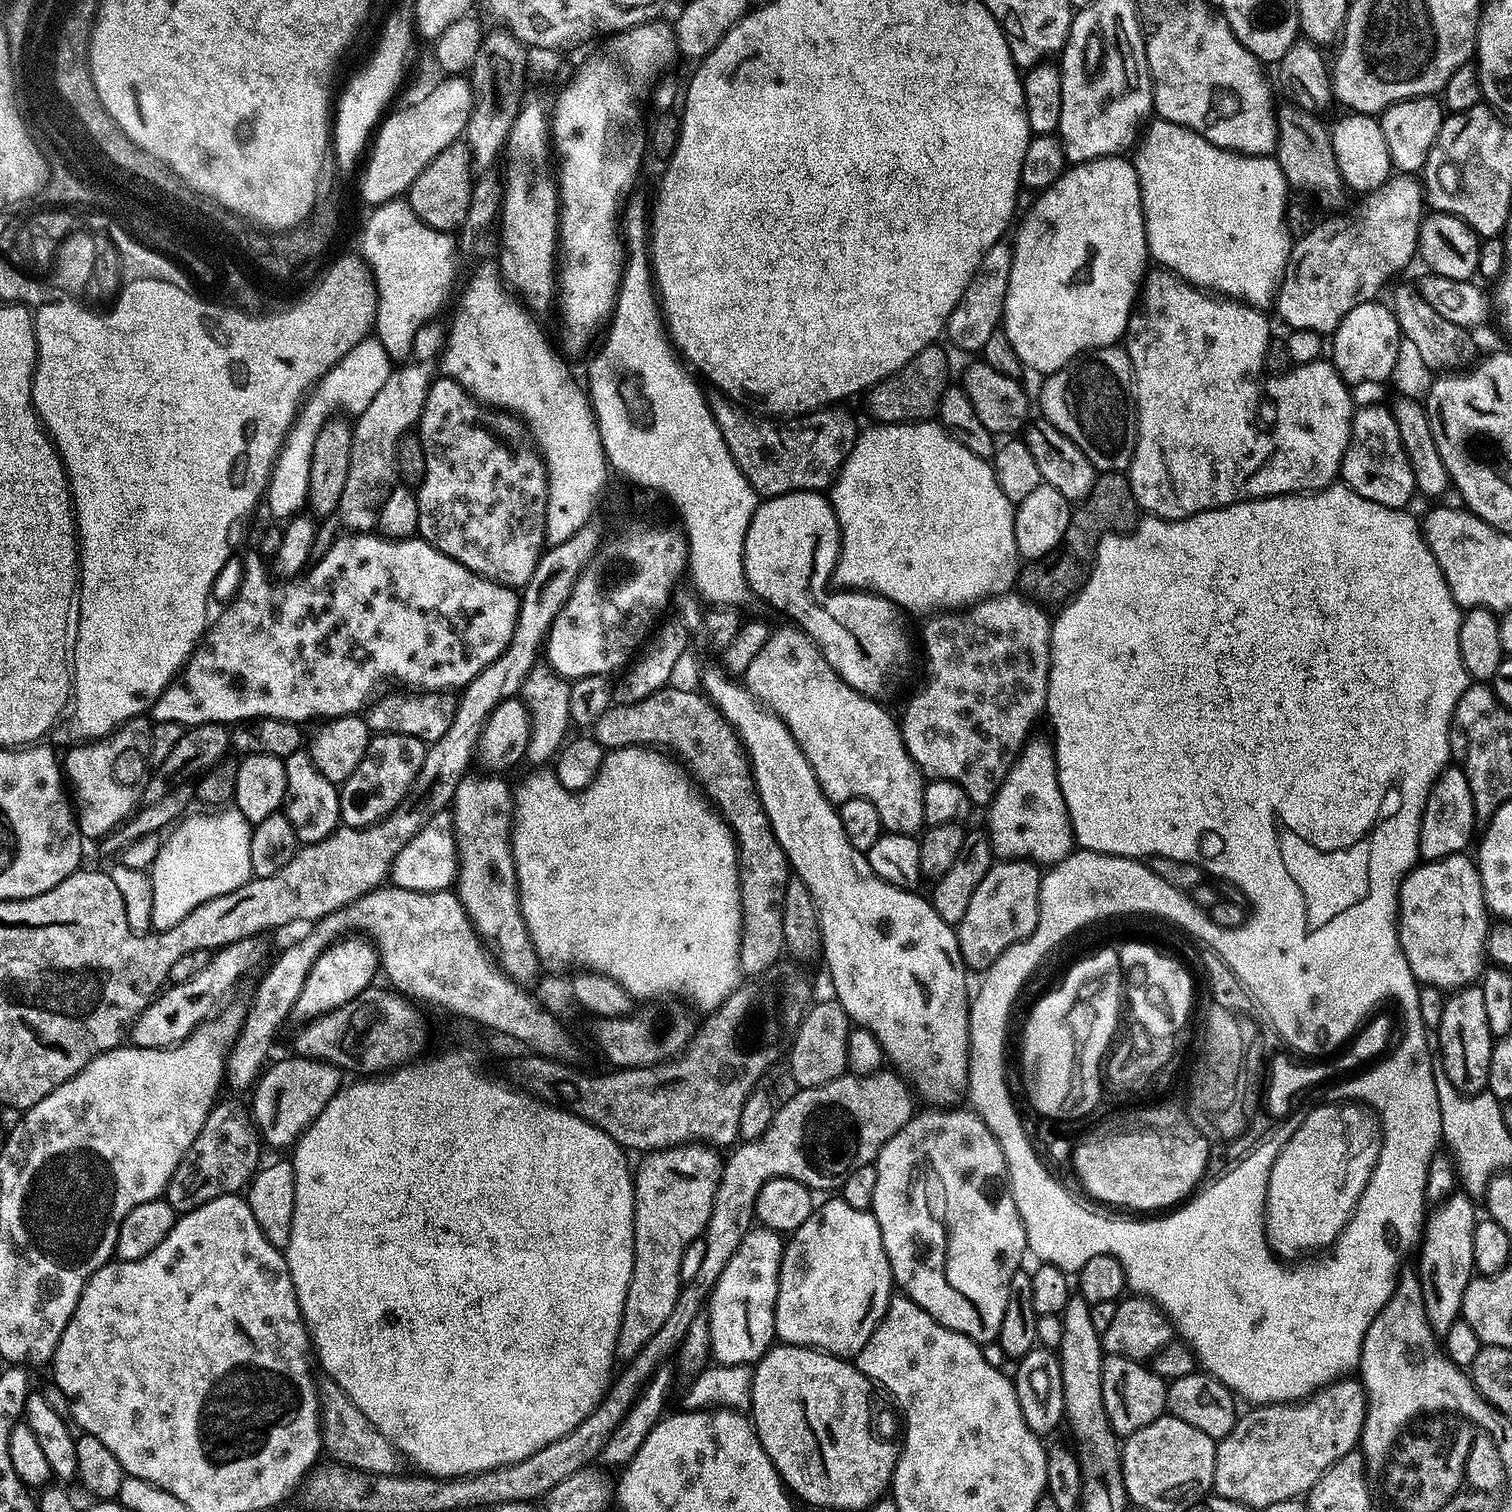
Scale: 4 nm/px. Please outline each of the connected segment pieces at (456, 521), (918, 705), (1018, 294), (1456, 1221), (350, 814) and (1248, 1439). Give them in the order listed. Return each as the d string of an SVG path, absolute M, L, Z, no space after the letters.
M447 378L433 379L428 385L428 396L425 398L424 407L421 410L418 431L420 430L420 448L424 451L424 481L416 492L418 502L418 532L423 539L427 540L433 548L442 554L449 556L454 562L458 562L466 570L476 576L483 576L486 580L492 580L495 584L503 585L513 590L523 589L528 579L535 572L535 566L539 562L546 548L546 533L544 523L548 513L548 470L544 466L543 459L535 447L508 448L504 440L499 440L490 429L484 425L482 405L476 397L471 396L457 380Z
M1012 595L989 596L971 606L959 610L944 610L927 617L929 620L924 624L924 681L921 682L920 689L905 702L904 713L898 716L898 727L900 736L904 739L904 748L921 777L928 780L949 780L964 791L969 801L973 800L976 804L984 804L983 806L991 805L1006 774L1016 763L1017 756L1029 743L1028 731L1035 726L1036 719L1039 718L1040 712L1042 716L1048 703L1048 665L1052 663L1052 620L1044 613L1047 611L1027 595Z
M1119 155L1103 156L1097 160L1088 160L1084 164L1071 165L1050 187L1043 189L1040 196L1028 208L1028 213L1020 220L1016 228L1016 240L1011 241L1012 265L1009 272L1009 284L1005 294L1002 317L1002 331L1008 337L1009 344L1016 352L1023 367L1036 372L1051 374L1065 368L1081 354L1089 350L1106 348L1115 345L1128 330L1128 317L1134 311L1138 293L1143 285L1144 277L1150 268L1148 255L1148 239L1144 229L1144 207L1140 201L1140 179L1136 177L1136 166L1131 159L1120 160Z
M1451 1193L1439 1203L1441 1205L1433 1212L1430 1220L1427 1219L1424 1224L1424 1235L1426 1234L1426 1236L1422 1242L1418 1275L1428 1328L1438 1338L1442 1338L1449 1332L1450 1326L1457 1323L1460 1316L1461 1295L1465 1292L1465 1286L1474 1274L1473 1230L1476 1225L1476 1217L1474 1218L1474 1208L1471 1203L1473 1204L1473 1201L1465 1193Z
M393 732L373 735L362 762L358 762L358 770L338 788L343 827L368 828L386 819L412 792L412 783L420 773L425 751L425 741L413 736L399 736Z
M1337 1378L1331 1384L1325 1384L1316 1389L1311 1396L1299 1401L1289 1402L1286 1404L1261 1404L1253 1407L1253 1412L1248 1412L1239 1417L1236 1425L1228 1431L1225 1436L1219 1440L1216 1445L1216 1459L1212 1462L1212 1488L1215 1495L1225 1496L1228 1500L1233 1500L1239 1504L1244 1504L1249 1510L1263 1510L1266 1506L1270 1506L1274 1502L1282 1502L1283 1500L1295 1500L1303 1497L1312 1491L1312 1488L1318 1482L1318 1478L1322 1478L1322 1474L1330 1466L1334 1466L1334 1462L1338 1462L1348 1452L1353 1451L1360 1443L1360 1433L1364 1431L1364 1415L1368 1413L1368 1398L1364 1395L1364 1386L1359 1379L1353 1378Z

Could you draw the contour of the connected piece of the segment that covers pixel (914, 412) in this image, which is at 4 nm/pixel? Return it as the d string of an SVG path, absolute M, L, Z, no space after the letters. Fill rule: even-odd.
M940 346L923 348L913 360L906 362L893 376L887 376L867 393L868 408L881 424L924 422L937 409L940 393L949 383L948 356Z

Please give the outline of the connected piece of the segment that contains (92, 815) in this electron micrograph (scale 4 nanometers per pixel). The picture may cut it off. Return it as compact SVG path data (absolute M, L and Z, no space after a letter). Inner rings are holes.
M144 718L129 720L109 736L77 743L65 751L69 752L62 756L62 772L74 797L81 836L102 838L111 828L120 828L136 812L150 772L146 758L151 746L152 727Z

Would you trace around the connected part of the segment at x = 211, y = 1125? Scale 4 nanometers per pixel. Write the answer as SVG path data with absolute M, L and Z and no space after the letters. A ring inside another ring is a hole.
M217 1103L208 1113L202 1130L198 1130L198 1138L194 1138L188 1147L188 1153L182 1162L178 1162L174 1174L168 1180L166 1199L172 1211L177 1214L192 1212L214 1198L239 1193L251 1181L258 1168L258 1140L252 1136L252 1132L254 1133L254 1128L245 1109L243 1112L236 1104Z

